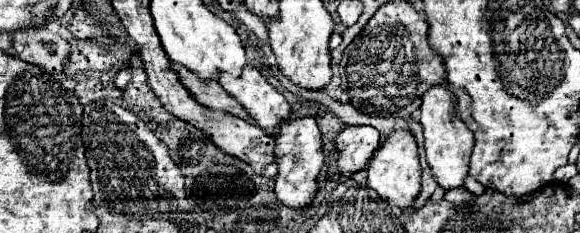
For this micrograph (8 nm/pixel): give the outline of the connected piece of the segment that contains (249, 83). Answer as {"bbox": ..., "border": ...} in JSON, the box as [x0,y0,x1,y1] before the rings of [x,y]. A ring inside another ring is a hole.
{"bbox":[218,65,290,133],"border":[[[246,65],[240,77],[222,71],[218,81],[242,107],[246,107],[266,133],[278,133],[280,121],[290,117],[290,105],[284,95],[278,93],[256,67]]]}

